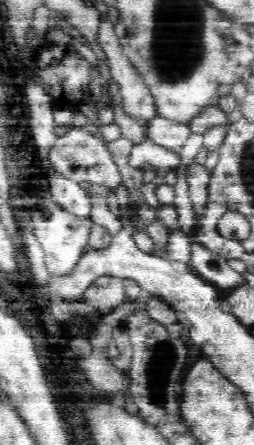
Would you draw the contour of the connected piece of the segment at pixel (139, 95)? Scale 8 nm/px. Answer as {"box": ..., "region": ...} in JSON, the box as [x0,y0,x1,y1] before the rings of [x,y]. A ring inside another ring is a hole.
{"box":[98,16,156,124],"region":[[[106,16],[101,17],[98,41],[108,59],[111,78],[119,83],[119,95],[123,101],[121,104],[125,114],[141,124],[149,122],[156,115],[149,88],[142,82],[131,63],[121,54],[114,25]]]}

